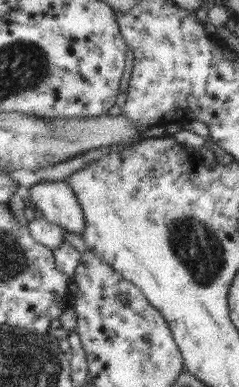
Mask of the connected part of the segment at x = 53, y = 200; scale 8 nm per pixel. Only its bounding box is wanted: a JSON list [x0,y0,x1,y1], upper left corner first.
[27,180,84,234]

